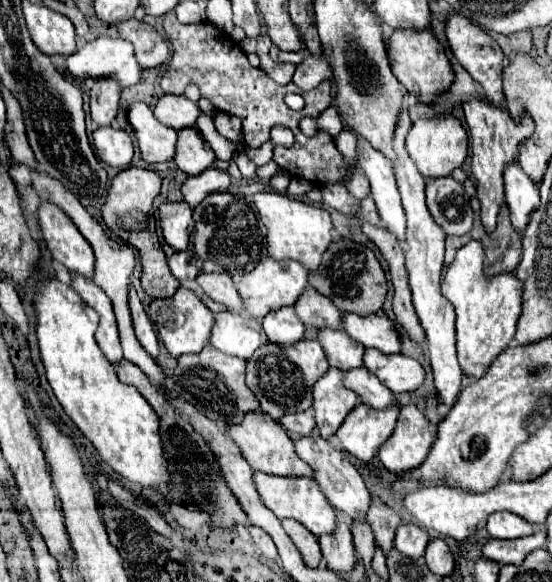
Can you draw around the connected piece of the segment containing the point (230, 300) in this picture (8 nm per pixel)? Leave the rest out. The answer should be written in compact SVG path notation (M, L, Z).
M201 272L197 276L197 284L203 288L203 292L209 298L213 298L215 302L225 304L229 312L243 314L241 296L237 294L237 288L235 288L233 280L227 274L207 274L207 272Z

